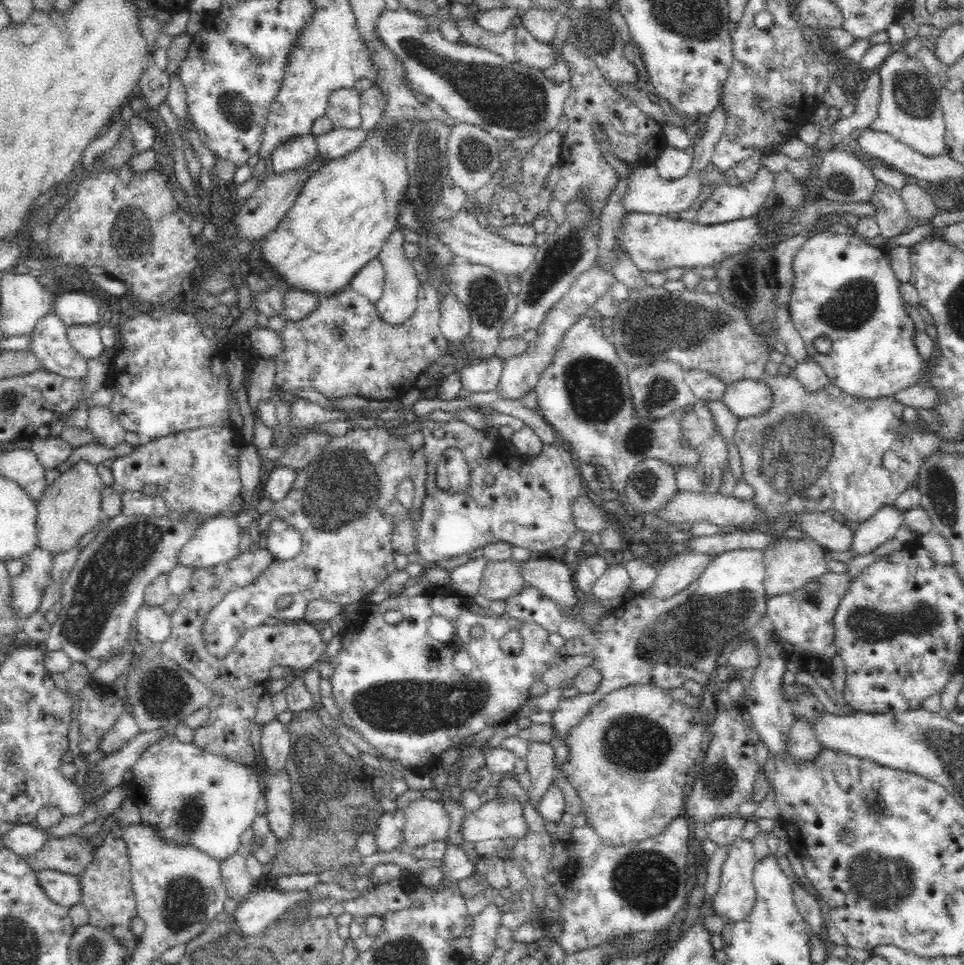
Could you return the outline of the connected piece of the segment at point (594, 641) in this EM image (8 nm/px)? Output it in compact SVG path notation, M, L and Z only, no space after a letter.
M738 548L733 551L715 555L706 570L691 582L684 590L668 598L657 598L649 590L630 596L619 602L610 612L602 614L596 623L588 623L581 615L579 603L570 610L563 610L557 602L542 594L537 588L524 586L518 594L508 596L507 613L518 621L532 621L546 629L548 633L558 633L565 640L565 645L559 648L561 654L583 654L591 656L590 666L600 673L600 684L596 690L586 694L579 693L572 698L563 697L553 710L550 727L556 736L567 744L569 732L586 716L591 708L610 694L616 688L626 684L651 684L660 688L673 689L682 686L684 680L696 680L702 685L709 682L713 671L717 670L727 652L740 640L751 637L751 629L767 616L767 596L763 580L765 579L765 564L762 551L756 549Z

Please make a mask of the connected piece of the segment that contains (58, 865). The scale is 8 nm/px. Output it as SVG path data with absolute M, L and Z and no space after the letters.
M77 835L67 838L52 838L48 844L44 844L44 850L26 857L27 864L33 872L40 870L56 870L62 873L79 876L92 863L93 847L88 840L80 840Z

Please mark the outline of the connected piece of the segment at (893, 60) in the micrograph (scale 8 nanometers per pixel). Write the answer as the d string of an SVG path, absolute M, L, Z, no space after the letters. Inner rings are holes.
M894 51L882 62L880 74L880 104L878 106L878 118L870 123L871 129L887 132L890 136L908 144L912 149L922 154L933 157L945 154L945 120L943 110L938 97L942 88L940 74L928 71L923 63L915 56L910 56L906 51Z

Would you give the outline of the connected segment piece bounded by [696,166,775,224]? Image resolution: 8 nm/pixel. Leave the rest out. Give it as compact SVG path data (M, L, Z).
M761 166L755 178L740 186L731 186L726 182L718 185L711 197L696 209L697 221L700 224L720 224L733 220L754 217L758 209L763 205L771 190L774 188L775 173Z

